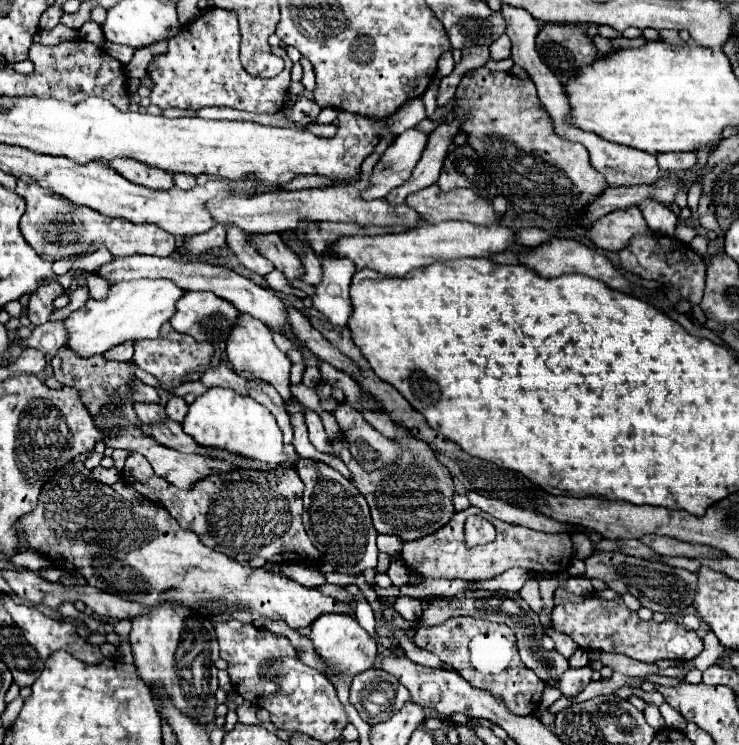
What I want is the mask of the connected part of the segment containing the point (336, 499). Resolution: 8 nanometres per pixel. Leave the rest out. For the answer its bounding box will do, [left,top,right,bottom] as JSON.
[296,458,378,574]

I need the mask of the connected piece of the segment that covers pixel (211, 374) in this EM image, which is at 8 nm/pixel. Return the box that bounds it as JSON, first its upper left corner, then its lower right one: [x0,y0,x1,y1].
[200,360,248,394]

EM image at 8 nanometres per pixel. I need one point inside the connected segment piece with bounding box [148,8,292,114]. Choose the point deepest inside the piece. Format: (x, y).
(201, 68)

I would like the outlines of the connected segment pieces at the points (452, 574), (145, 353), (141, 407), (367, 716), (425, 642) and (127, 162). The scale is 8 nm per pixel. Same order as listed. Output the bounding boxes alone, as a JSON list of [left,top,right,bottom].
[[402,506,574,580],[134,322,214,390],[134,404,166,424],[350,668,410,724],[414,616,546,716],[106,158,174,188]]

